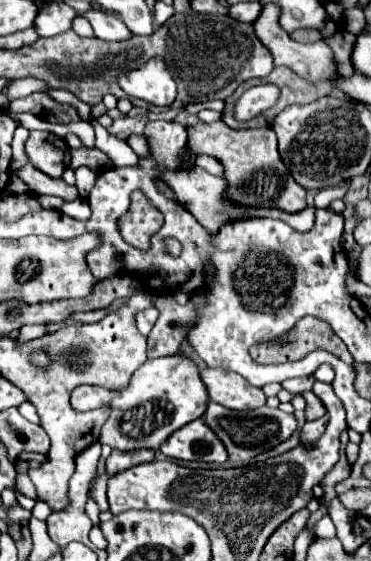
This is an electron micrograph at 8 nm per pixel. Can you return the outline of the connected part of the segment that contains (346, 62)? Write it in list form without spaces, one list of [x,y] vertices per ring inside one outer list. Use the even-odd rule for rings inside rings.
[[[338,31],[334,37],[326,39],[334,53],[334,69],[342,79],[348,79],[354,75],[354,69],[350,65],[350,47],[354,45],[354,35],[348,31]]]

